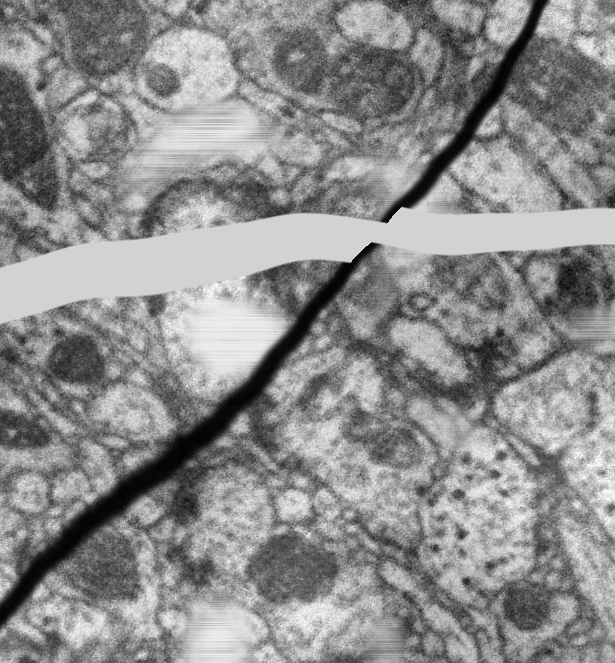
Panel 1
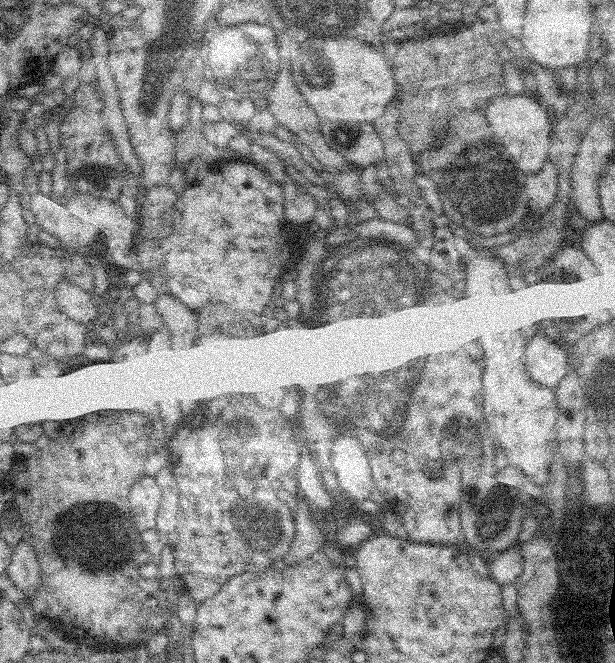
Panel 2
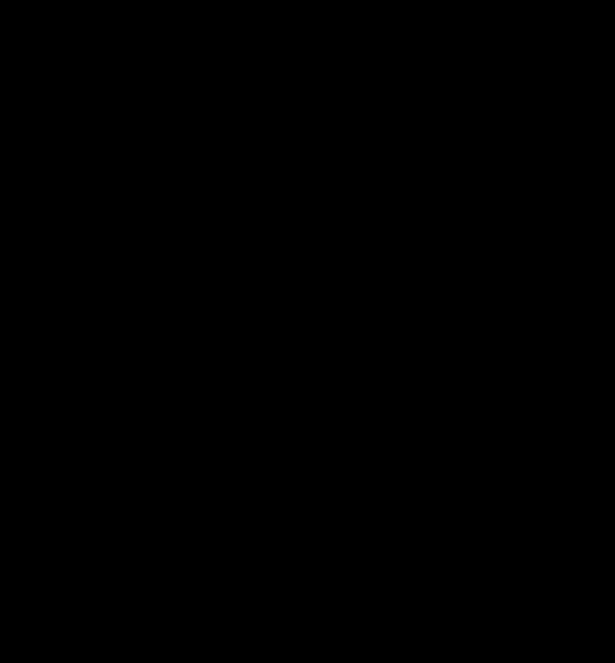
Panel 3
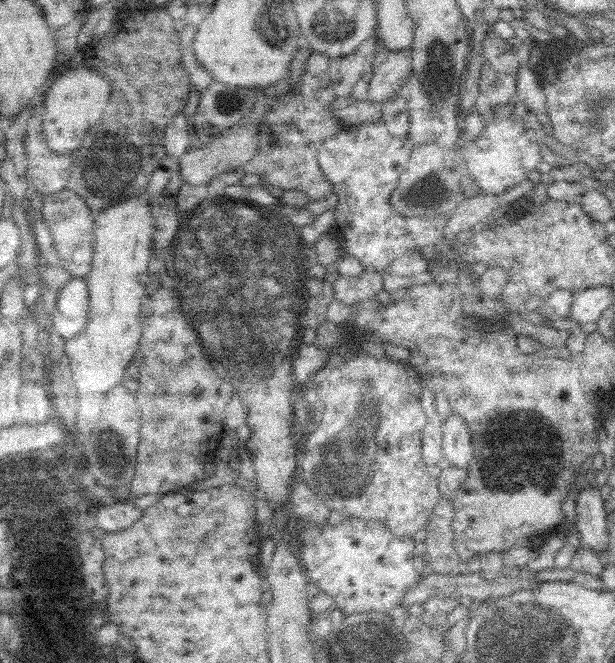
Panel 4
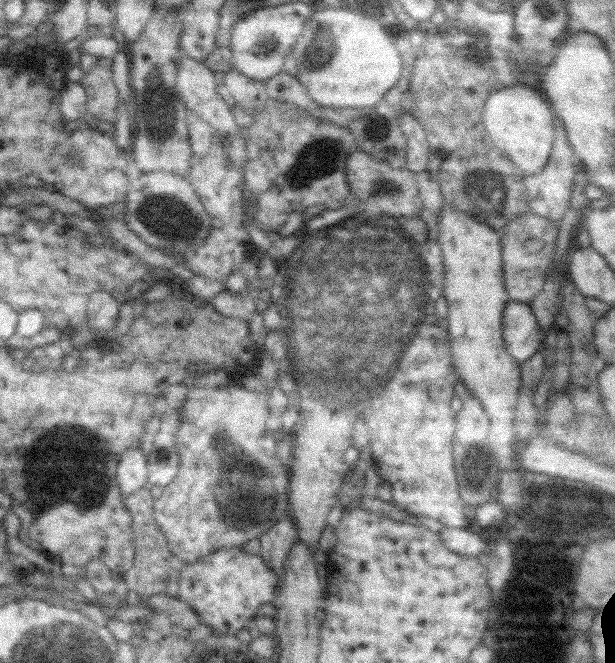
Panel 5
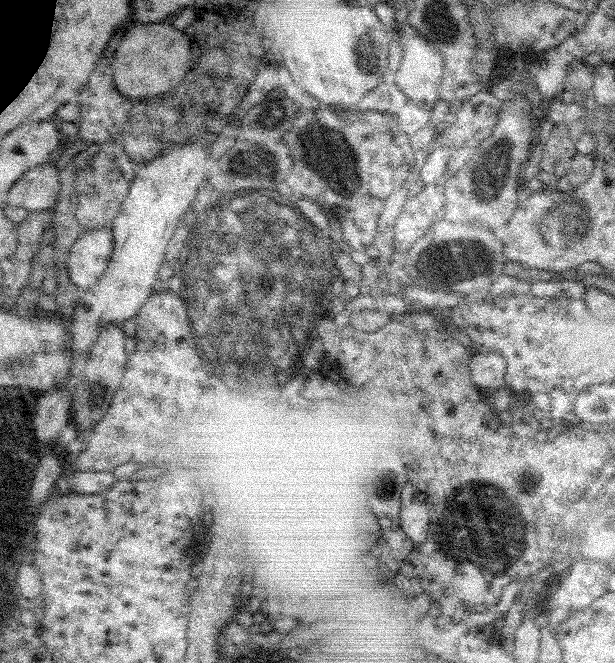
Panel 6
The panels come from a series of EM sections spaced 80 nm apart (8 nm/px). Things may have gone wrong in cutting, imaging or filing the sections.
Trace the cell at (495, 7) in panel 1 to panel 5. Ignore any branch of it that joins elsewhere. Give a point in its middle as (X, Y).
(589, 272)

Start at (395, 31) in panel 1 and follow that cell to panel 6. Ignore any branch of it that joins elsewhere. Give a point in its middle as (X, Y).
(151, 59)

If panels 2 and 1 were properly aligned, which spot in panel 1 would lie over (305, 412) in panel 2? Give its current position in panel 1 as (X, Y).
(358, 336)

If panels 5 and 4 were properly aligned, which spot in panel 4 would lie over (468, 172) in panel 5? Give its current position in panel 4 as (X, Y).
(127, 148)

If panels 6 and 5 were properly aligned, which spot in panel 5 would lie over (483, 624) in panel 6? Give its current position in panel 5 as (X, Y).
(34, 562)

